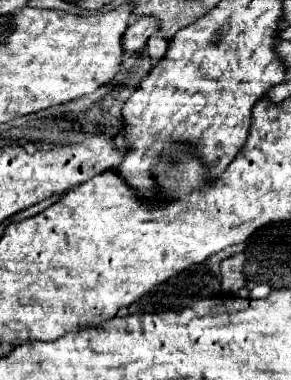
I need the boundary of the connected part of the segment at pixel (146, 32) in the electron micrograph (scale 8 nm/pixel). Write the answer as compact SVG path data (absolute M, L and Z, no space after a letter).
M140 16L140 18L136 18L136 22L132 24L132 26L128 26L126 28L126 32L124 32L124 38L122 38L122 48L124 48L124 52L140 52L140 50L144 50L144 44L146 44L146 40L152 36L152 34L156 34L156 28L158 28L158 20L156 18L144 18L144 16Z

